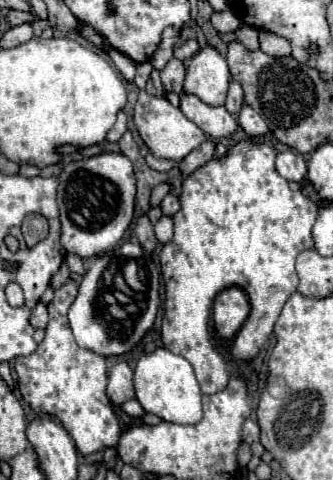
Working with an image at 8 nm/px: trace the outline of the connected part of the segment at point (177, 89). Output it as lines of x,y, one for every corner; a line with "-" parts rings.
171,59
165,69
161,71
161,81
163,81
163,87
165,91
173,91
177,95
183,93
183,79
185,79
185,67
179,59

